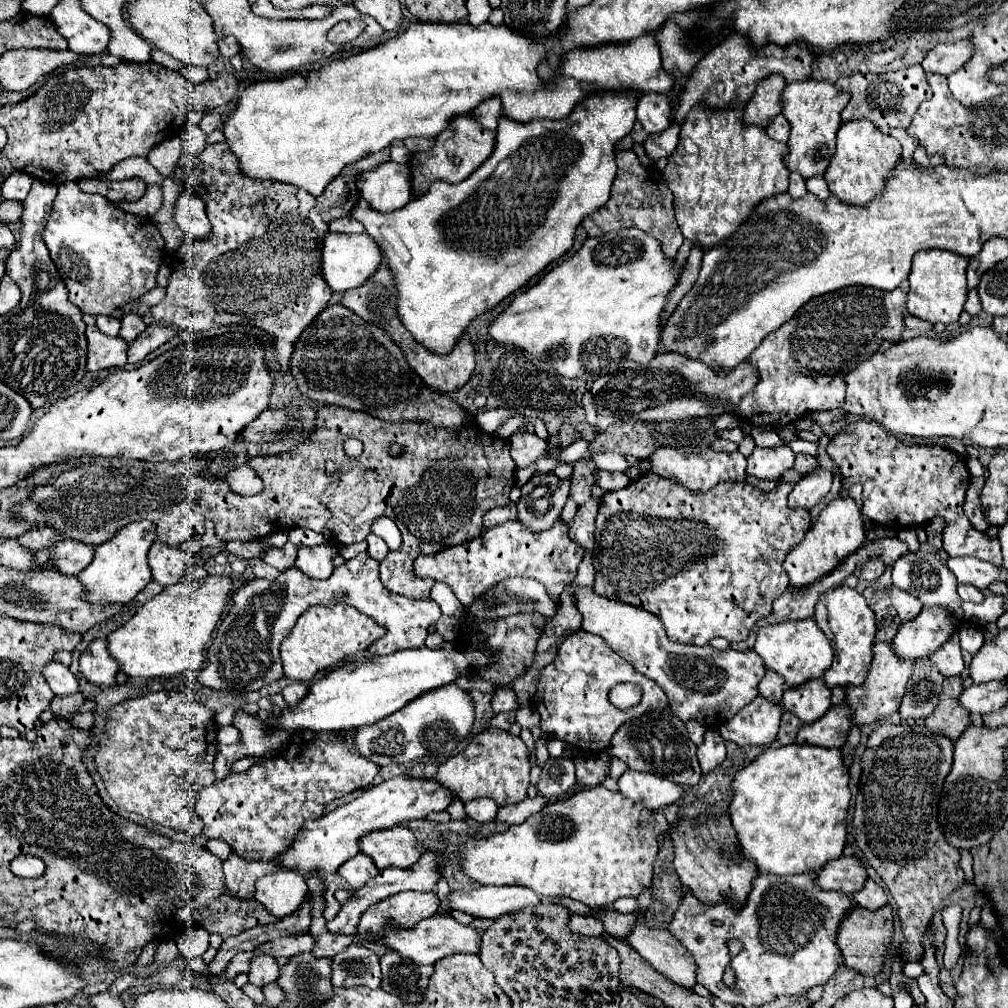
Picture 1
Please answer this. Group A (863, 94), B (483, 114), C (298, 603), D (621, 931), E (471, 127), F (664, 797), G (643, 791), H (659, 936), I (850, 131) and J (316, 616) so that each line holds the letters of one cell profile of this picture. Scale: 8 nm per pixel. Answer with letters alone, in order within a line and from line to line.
A
B
C
D
E
F G
H
I
J

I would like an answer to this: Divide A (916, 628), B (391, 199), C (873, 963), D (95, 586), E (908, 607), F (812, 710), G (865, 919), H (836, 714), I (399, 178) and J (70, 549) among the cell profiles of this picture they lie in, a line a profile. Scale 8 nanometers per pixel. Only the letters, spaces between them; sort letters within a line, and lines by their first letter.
A
B I
C G
D
E
F
H
J

